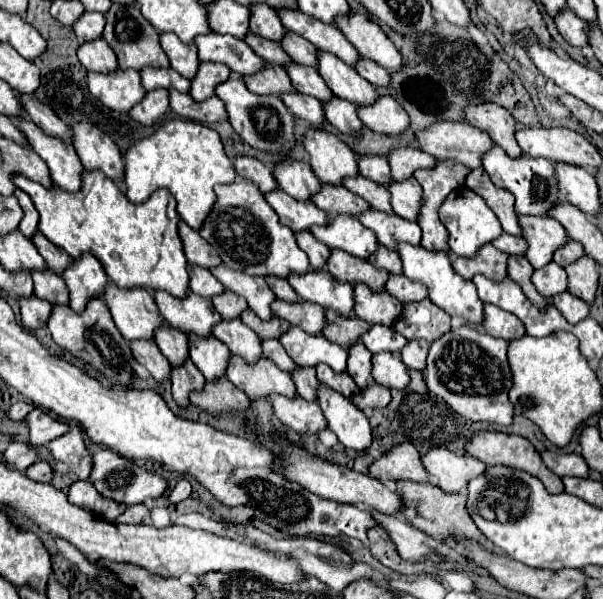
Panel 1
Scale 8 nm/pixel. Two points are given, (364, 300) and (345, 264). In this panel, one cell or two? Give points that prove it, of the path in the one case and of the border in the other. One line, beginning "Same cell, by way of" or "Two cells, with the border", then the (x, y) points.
Two cells, with the border (353, 285), (358, 283), (365, 283), (374, 291), (381, 291), (382, 289), (385, 289)

